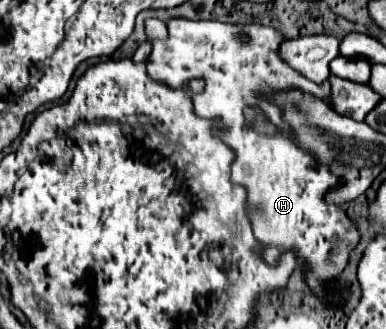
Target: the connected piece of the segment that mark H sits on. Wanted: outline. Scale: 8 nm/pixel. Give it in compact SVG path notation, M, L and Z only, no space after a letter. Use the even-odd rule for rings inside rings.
M185 17L171 19L167 21L167 39L153 39L151 41L151 55L147 57L147 73L153 79L159 79L161 83L167 83L167 87L179 87L183 89L191 79L203 79L205 89L199 95L193 95L193 111L197 117L205 117L213 121L213 127L225 127L223 133L217 137L227 143L235 151L235 161L233 161L233 171L231 171L231 181L235 185L245 187L247 191L247 203L250 213L252 228L256 239L261 245L255 249L261 259L267 265L277 265L279 257L287 251L295 251L295 257L305 265L305 283L311 289L311 293L323 303L331 307L343 307L347 303L345 295L337 287L337 283L343 279L343 271L349 263L349 253L351 249L357 247L361 233L357 225L347 217L345 209L341 205L333 205L325 201L325 195L343 185L343 179L331 173L331 167L319 163L309 151L301 149L295 145L291 127L283 123L283 113L281 107L269 101L269 95L289 91L289 89L299 89L315 99L325 101L331 107L331 85L329 81L323 81L321 85L313 83L311 79L303 77L299 71L289 67L281 57L279 57L279 47L287 37L261 23L223 23L215 19L199 19L191 21ZM245 107L259 107L263 115L275 125L273 135L259 133L251 123L245 121L243 109Z

